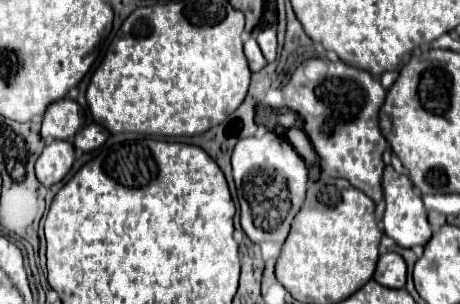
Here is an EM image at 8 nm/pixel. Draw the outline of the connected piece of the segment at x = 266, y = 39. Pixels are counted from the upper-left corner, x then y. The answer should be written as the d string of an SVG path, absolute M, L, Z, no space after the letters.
M275 29L259 31L257 33L257 43L259 43L265 59L267 61L275 61L275 57L277 57L277 35L275 35Z

